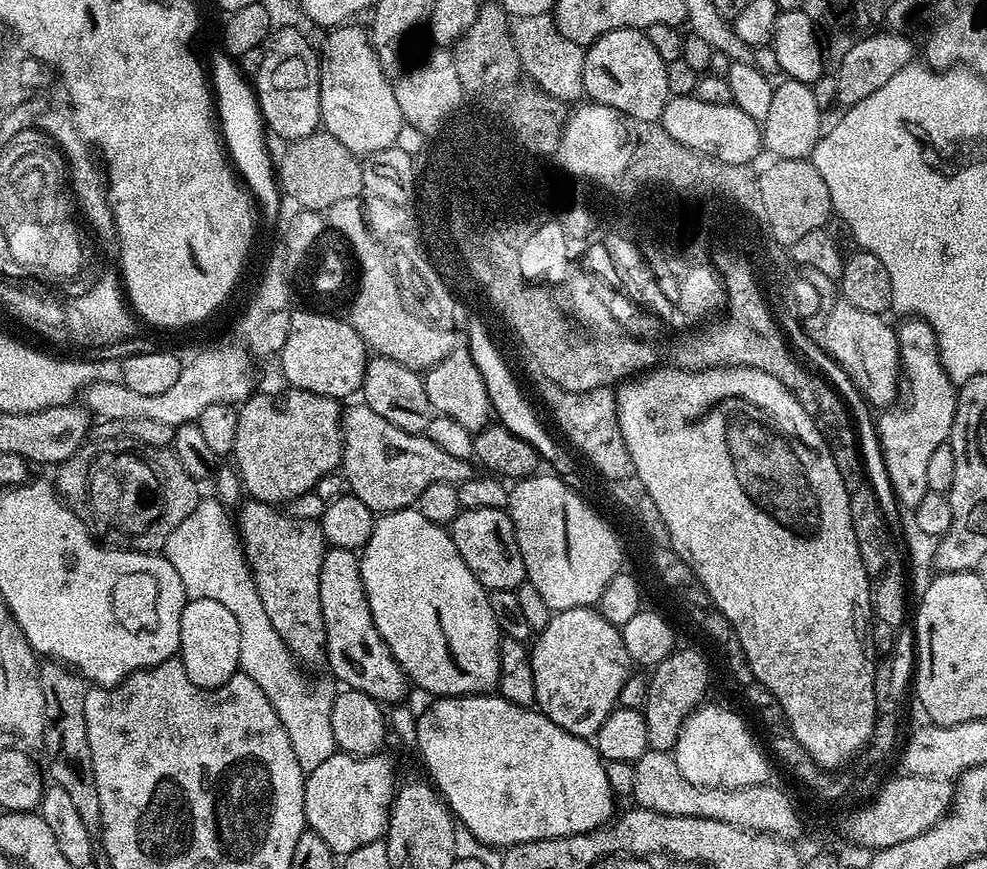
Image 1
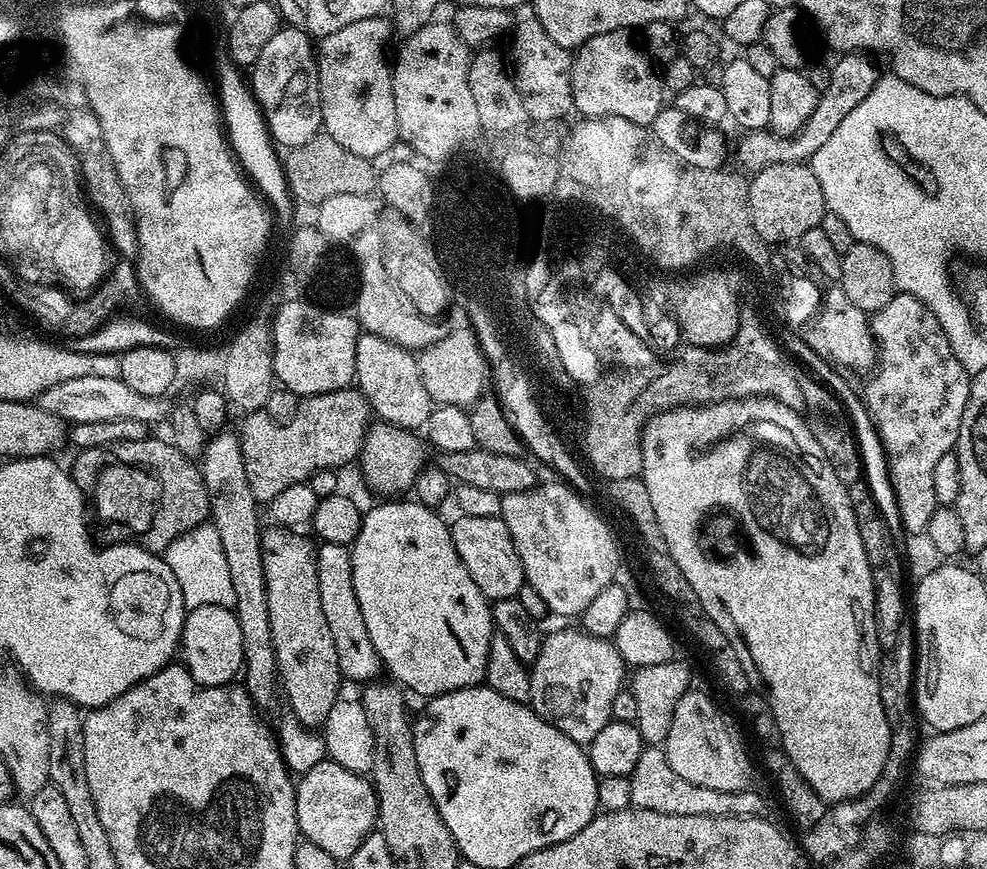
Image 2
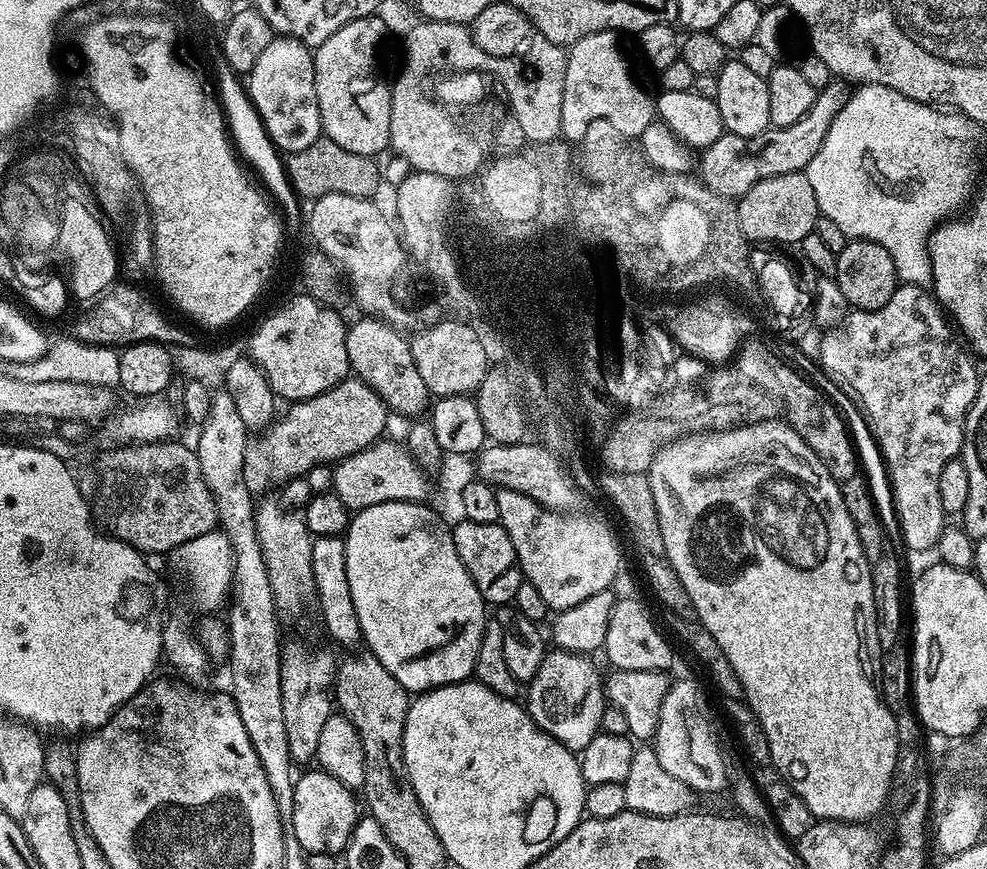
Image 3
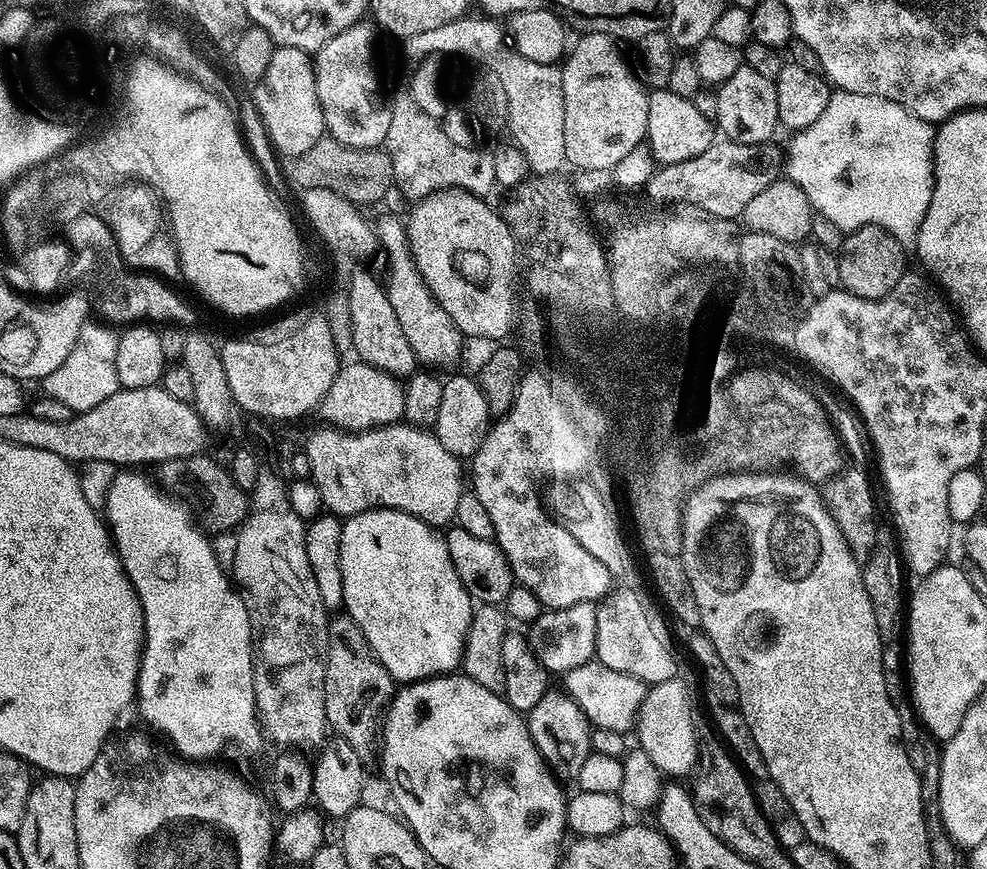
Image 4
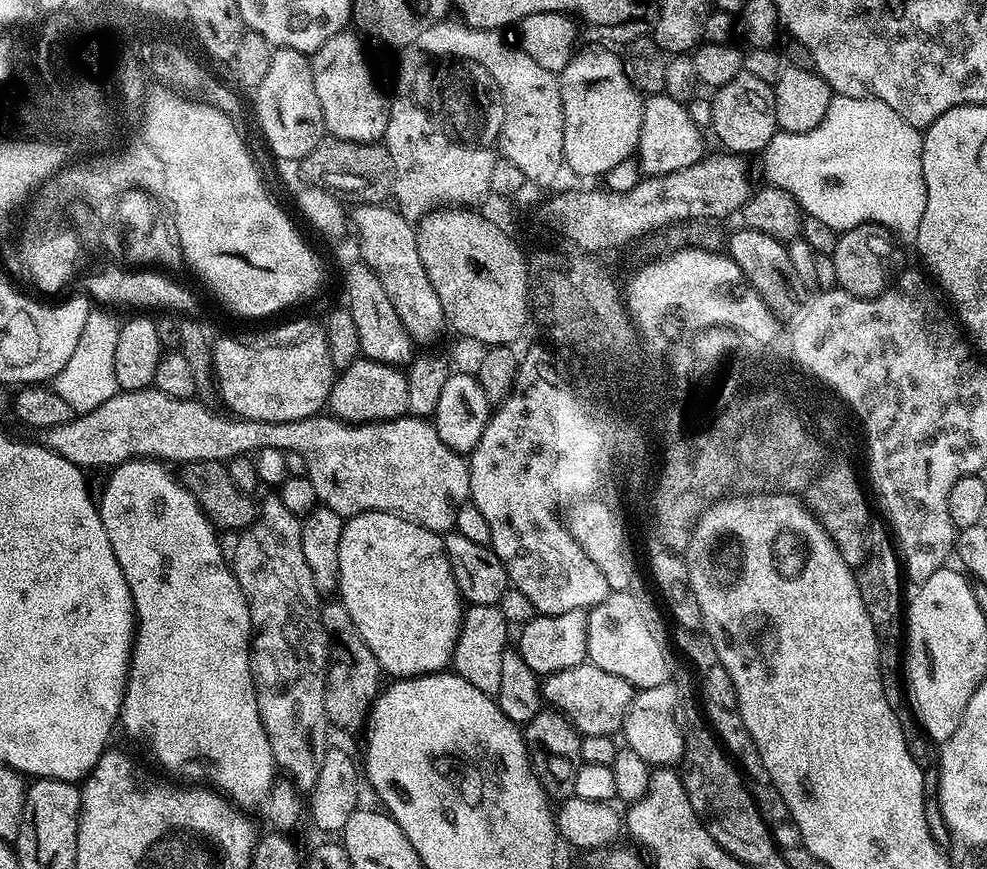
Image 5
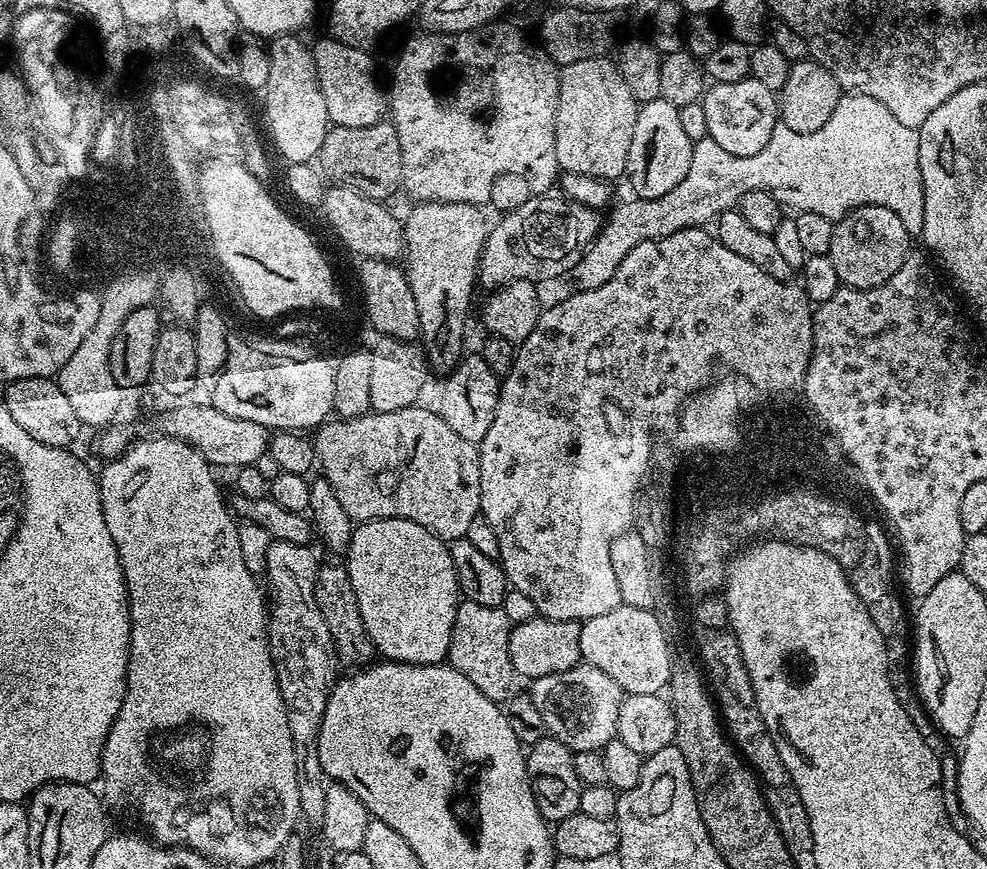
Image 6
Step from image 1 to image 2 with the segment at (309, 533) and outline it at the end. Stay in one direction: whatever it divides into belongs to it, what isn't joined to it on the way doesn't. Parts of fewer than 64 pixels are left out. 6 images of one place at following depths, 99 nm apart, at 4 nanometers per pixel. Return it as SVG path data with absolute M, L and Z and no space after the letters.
M269 526L260 532L260 550L261 558L264 563L265 572L265 598L266 606L269 610L269 626L270 638L272 639L273 653L276 655L276 671L278 673L279 683L284 683L284 696L288 699L287 711L295 716L297 720L305 725L316 726L323 725L326 714L330 714L330 706L334 706L334 702L341 695L340 683L342 677L340 675L340 667L338 666L338 656L334 650L334 638L330 635L330 626L326 622L326 614L322 614L322 594L318 594L318 570L316 569L316 548L313 541L307 540L304 536L299 536L300 532L293 530L291 527Z

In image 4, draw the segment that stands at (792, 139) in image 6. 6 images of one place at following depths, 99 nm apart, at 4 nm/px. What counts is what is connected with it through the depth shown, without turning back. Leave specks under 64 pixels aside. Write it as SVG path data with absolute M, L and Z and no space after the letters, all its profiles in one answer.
M833 91L826 102L826 110L818 114L818 122L797 131L792 145L786 148L786 176L793 180L810 198L819 215L830 218L834 226L853 232L867 224L876 224L893 236L905 250L916 247L918 230L930 206L932 187L936 179L932 173L931 123L890 102L870 94Z

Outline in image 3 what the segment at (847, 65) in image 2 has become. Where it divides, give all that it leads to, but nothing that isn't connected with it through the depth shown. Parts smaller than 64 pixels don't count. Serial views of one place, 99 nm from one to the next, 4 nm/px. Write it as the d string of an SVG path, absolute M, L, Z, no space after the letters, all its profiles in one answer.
M834 78L816 93L816 101L810 110L794 126L774 128L769 126L762 134L754 138L738 138L737 136L722 135L718 142L703 149L698 156L700 174L698 180L703 187L715 196L725 200L735 201L750 190L750 186L758 186L766 178L774 178L778 174L804 172L810 158L818 152L830 128L830 122L838 114L850 95L850 88L845 81Z

